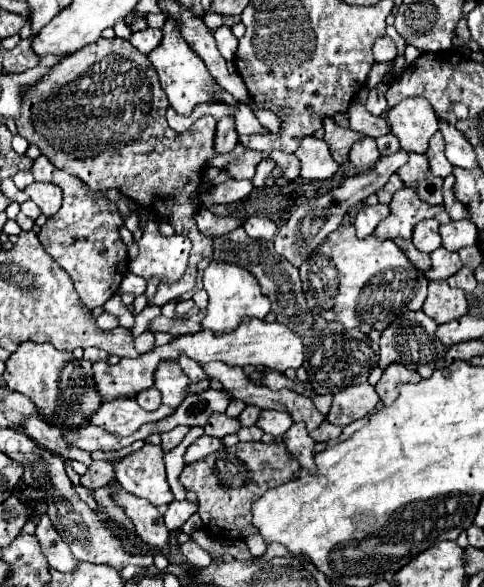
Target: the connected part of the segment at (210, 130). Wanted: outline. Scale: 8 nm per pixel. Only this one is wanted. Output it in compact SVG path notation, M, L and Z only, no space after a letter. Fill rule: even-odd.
M99 38L95 44L87 44L81 50L65 56L47 76L43 76L43 80L39 80L35 88L31 88L31 92L27 92L27 100L23 100L23 114L17 122L19 136L27 138L29 144L35 144L41 154L47 156L57 168L79 176L91 190L103 192L117 188L143 210L149 210L153 202L155 216L167 220L177 230L185 228L185 236L193 242L193 258L189 260L183 280L175 284L161 284L157 288L151 304L159 306L189 292L195 284L197 262L205 256L211 256L211 238L197 228L195 214L199 212L201 204L199 188L203 184L203 170L209 160L219 156L215 150L217 120L213 116L203 116L191 130L177 134L165 120L167 108L169 100L147 54L141 54L125 38Z

